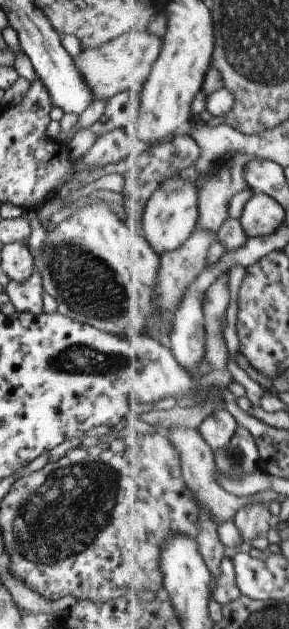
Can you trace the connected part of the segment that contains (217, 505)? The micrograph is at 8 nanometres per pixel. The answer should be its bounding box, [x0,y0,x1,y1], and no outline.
[167,427,251,525]

